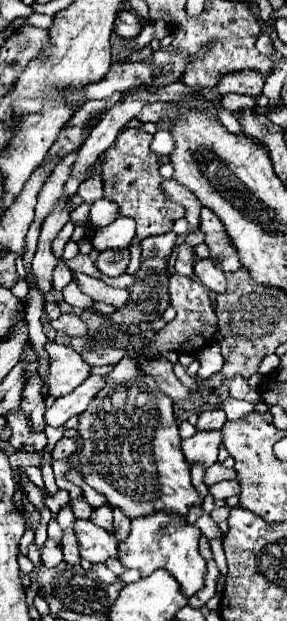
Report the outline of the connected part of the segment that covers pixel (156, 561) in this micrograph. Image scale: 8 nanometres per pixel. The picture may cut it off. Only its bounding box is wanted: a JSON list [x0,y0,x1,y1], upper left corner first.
[118,512,206,598]

